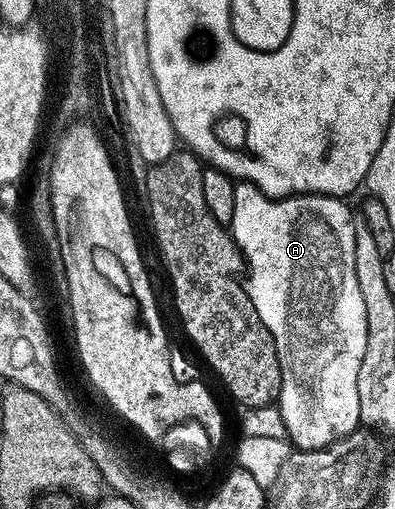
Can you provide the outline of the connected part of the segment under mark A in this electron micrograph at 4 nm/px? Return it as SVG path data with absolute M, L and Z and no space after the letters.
M235 183L236 201L233 219L229 230L235 238L235 244L243 253L245 260L245 282L247 292L257 309L257 317L269 329L273 345L277 349L277 361L281 365L281 389L277 406L281 421L285 421L287 439L300 451L320 451L330 443L336 443L360 426L359 402L357 401L357 372L361 369L361 357L365 357L365 300L361 297L361 288L357 285L357 265L355 264L355 219L342 198L333 195L286 195L284 199L273 199L261 193L252 183Z

